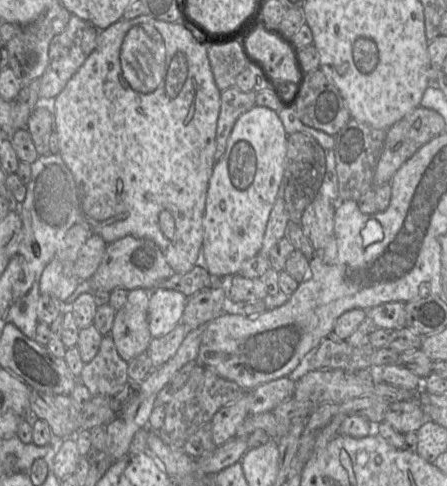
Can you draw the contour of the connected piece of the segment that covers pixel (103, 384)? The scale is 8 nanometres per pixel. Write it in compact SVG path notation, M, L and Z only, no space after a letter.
M111 334L103 336L97 355L84 365L78 380L93 396L114 397L128 382L128 362L121 358Z

